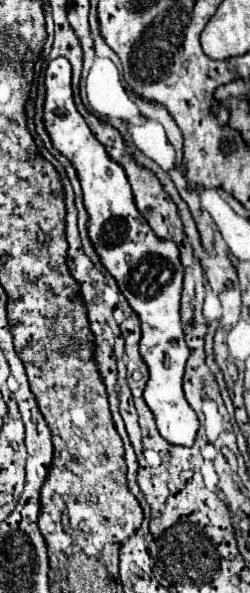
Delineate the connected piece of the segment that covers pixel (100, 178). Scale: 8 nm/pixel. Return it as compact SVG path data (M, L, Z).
M66 57L52 59L46 69L46 101L44 123L54 147L66 155L78 171L84 207L90 215L88 233L98 251L104 267L114 275L122 295L130 307L138 313L142 323L140 355L150 369L150 379L144 389L144 399L154 413L160 435L174 445L192 447L198 433L198 417L188 405L182 391L184 365L190 349L182 335L180 325L180 293L184 267L180 263L178 245L174 241L160 241L142 213L136 209L128 177L112 157L108 157L104 145L88 129L88 123L78 113L72 97L72 67Z

